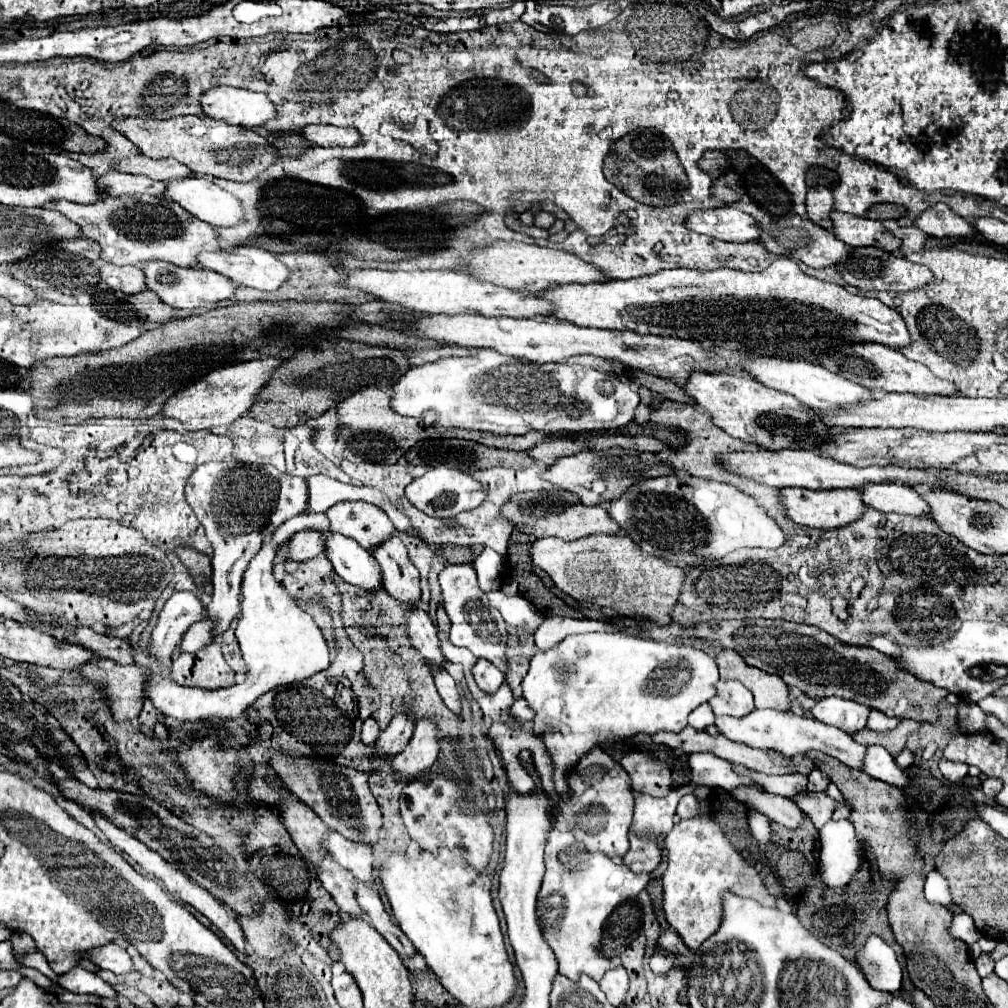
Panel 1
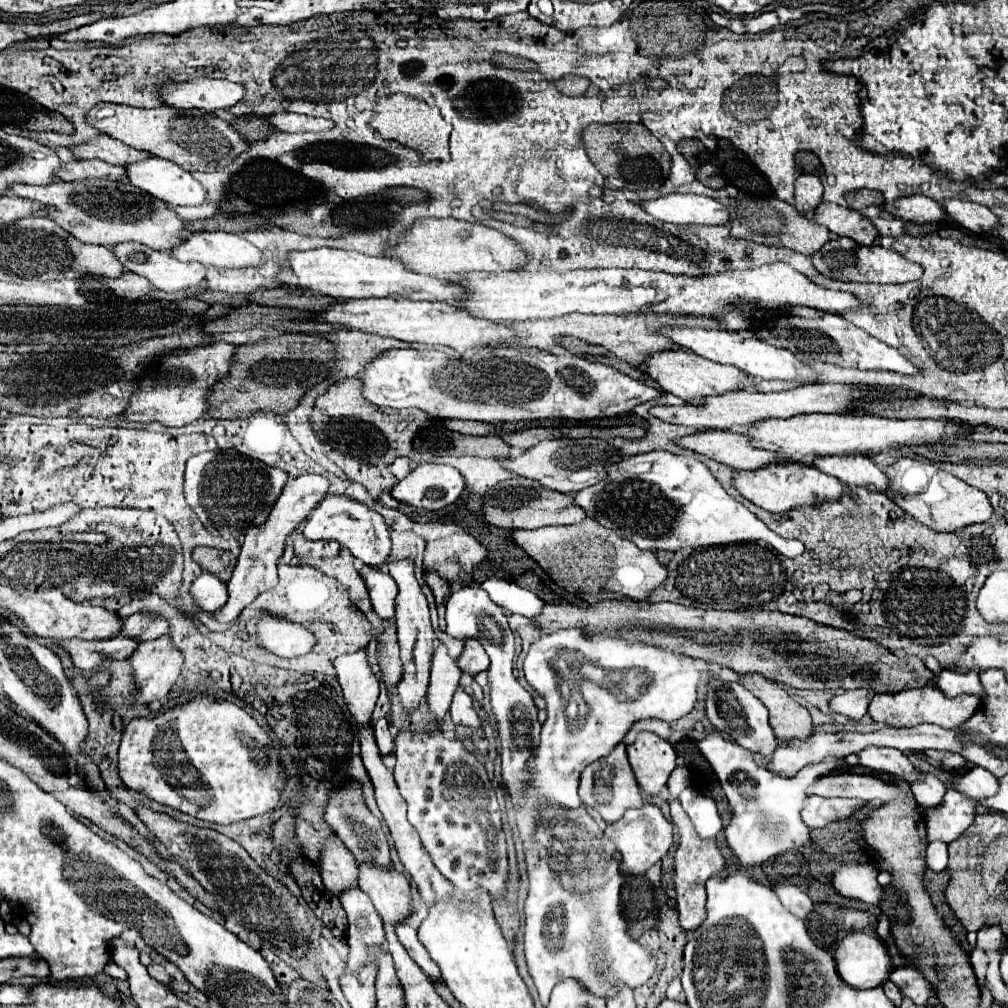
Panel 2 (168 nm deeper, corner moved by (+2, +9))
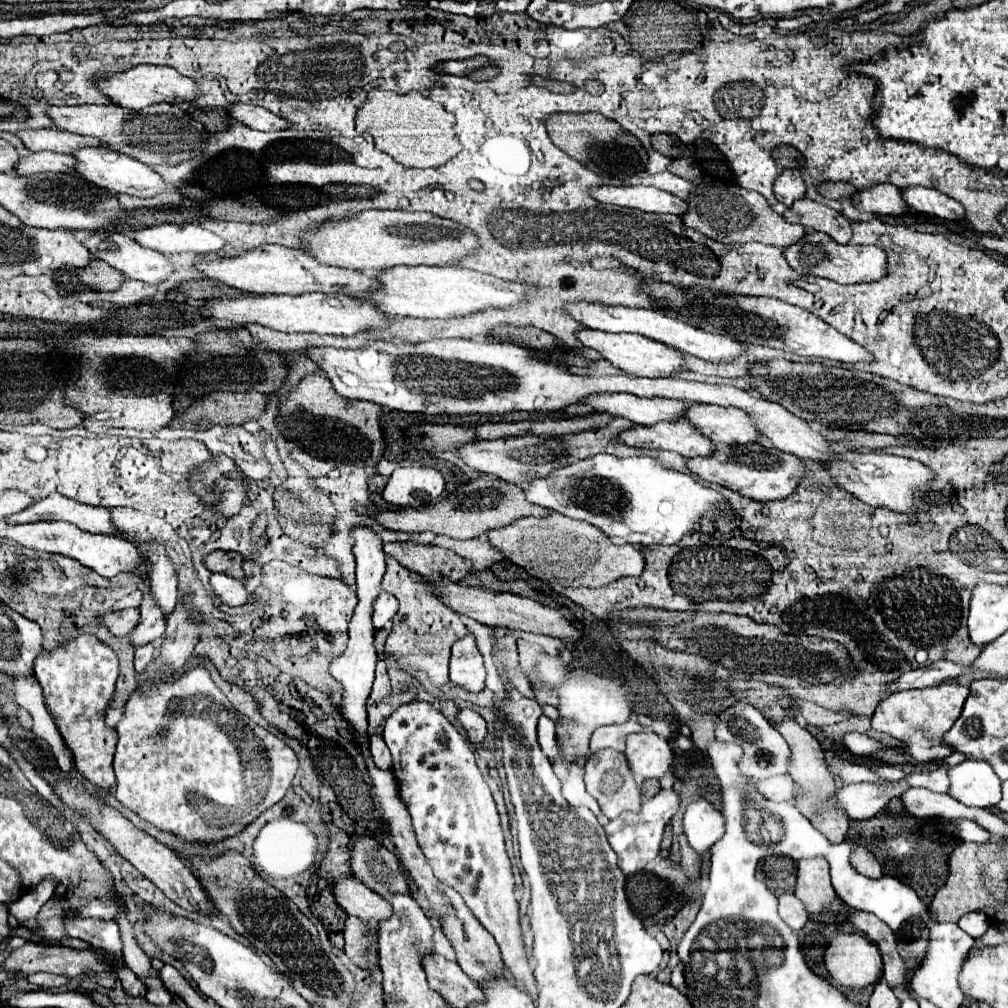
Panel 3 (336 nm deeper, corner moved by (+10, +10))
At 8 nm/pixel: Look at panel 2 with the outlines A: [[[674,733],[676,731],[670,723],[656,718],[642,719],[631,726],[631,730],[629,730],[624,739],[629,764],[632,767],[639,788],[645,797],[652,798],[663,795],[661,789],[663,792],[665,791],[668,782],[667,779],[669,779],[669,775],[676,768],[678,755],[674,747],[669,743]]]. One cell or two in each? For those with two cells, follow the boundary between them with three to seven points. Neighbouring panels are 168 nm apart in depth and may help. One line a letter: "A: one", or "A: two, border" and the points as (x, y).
A: two, border (669, 740), (654, 733), (642, 731), (633, 742), (626, 744)

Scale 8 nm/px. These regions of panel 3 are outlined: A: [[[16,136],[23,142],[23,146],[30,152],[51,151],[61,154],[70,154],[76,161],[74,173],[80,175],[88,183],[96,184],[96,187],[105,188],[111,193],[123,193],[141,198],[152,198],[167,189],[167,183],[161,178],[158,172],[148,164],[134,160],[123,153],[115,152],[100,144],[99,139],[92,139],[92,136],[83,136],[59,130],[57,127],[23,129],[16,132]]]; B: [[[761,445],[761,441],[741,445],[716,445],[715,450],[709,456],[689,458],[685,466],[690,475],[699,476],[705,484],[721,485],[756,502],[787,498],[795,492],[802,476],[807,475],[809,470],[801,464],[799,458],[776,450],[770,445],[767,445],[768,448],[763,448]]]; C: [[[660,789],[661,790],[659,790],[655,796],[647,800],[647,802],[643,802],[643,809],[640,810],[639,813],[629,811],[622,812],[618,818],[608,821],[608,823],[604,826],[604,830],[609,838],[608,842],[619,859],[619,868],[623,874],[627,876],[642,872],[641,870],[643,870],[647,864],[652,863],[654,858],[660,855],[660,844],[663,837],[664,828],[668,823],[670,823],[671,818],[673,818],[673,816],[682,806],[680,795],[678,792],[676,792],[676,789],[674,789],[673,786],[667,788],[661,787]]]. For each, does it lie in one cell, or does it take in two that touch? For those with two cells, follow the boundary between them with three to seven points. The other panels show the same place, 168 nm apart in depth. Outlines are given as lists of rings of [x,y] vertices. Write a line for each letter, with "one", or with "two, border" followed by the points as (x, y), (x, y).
A: two, border (101, 145), (77, 147), (70, 153)
B: one
C: one

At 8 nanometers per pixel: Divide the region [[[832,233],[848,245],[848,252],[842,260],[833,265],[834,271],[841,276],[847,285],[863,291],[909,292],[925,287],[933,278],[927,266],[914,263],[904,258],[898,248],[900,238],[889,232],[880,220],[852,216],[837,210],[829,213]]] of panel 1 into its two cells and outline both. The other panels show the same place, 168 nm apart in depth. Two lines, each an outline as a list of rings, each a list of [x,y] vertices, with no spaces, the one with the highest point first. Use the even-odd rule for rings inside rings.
[[[837,210],[829,213],[832,233],[848,247],[874,247],[896,253],[901,247],[900,238],[889,232],[880,220],[852,216]]]
[[[848,247],[847,255],[832,267],[847,285],[863,291],[904,293],[925,287],[933,278],[927,266],[905,259],[900,252],[891,253],[874,247]]]

